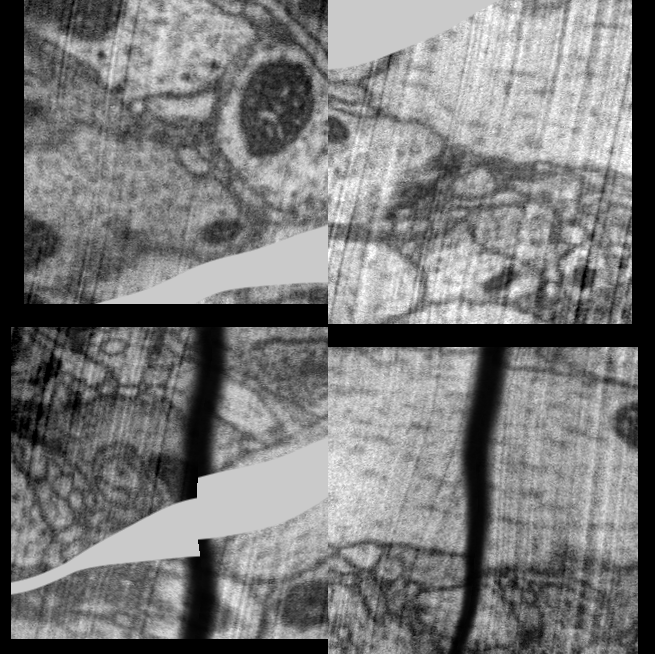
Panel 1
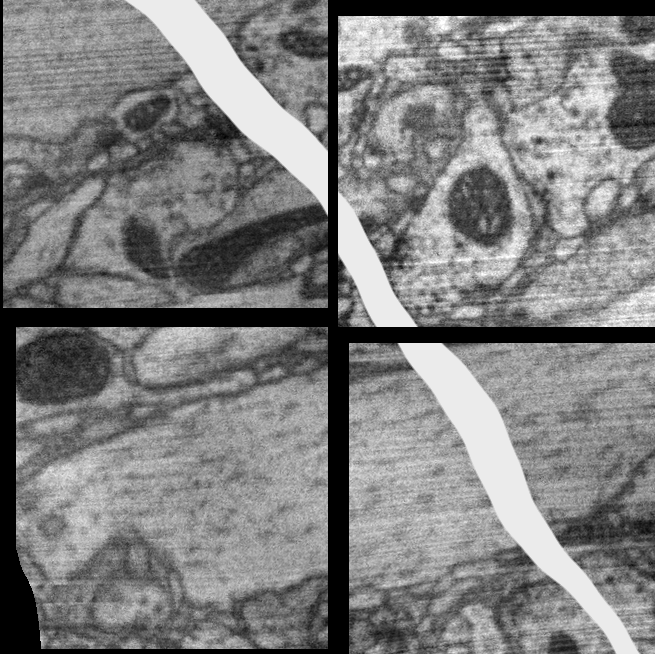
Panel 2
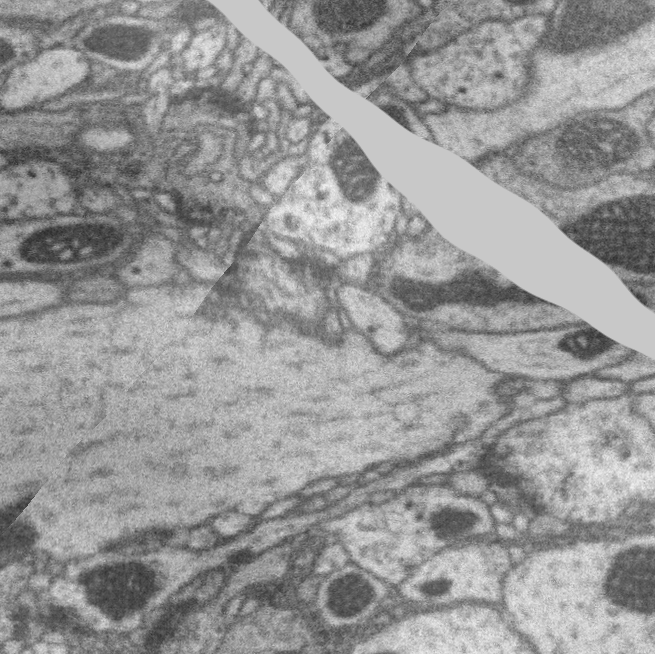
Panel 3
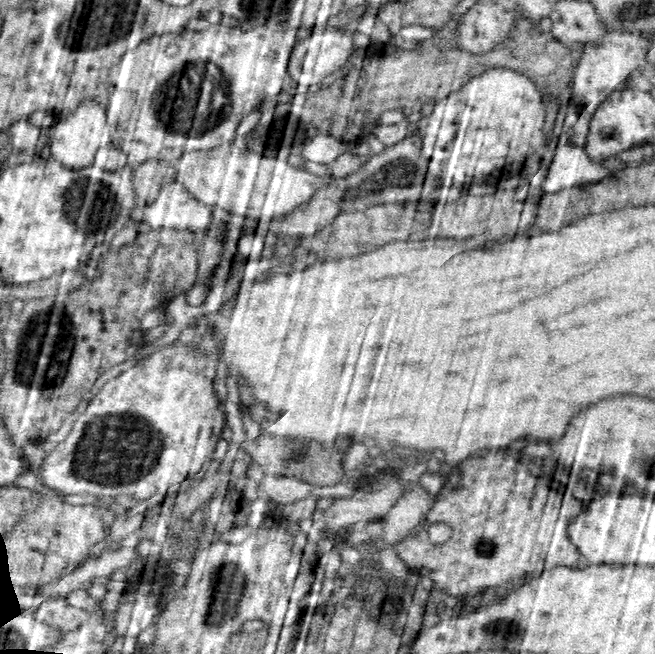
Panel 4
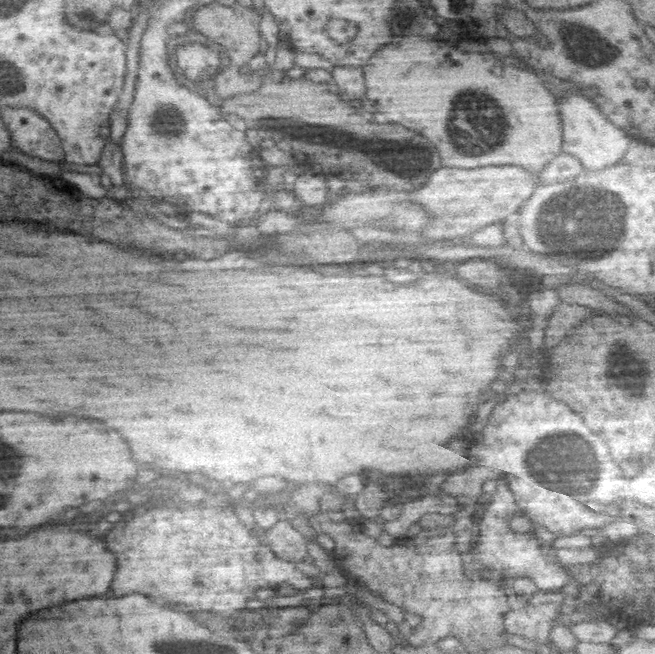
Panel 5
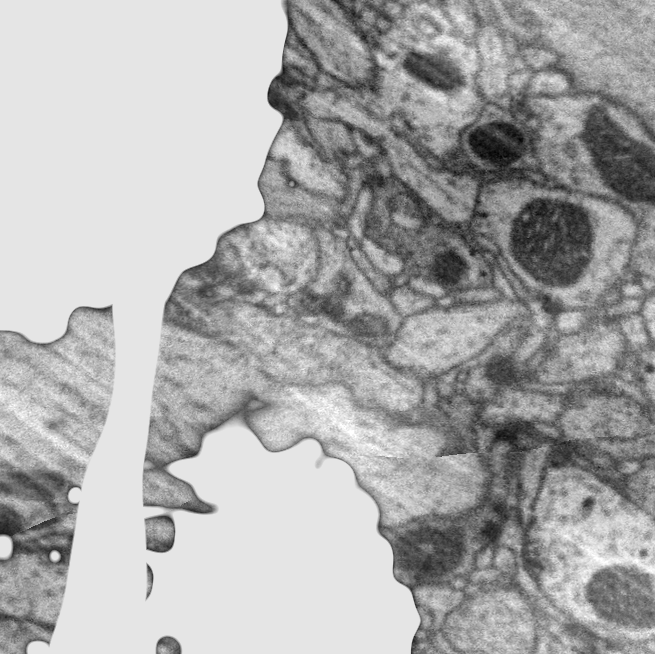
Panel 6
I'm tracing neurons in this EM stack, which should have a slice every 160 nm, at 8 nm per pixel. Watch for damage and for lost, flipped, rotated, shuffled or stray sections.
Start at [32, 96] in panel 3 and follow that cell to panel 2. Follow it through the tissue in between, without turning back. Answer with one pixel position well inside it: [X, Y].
[47, 242]

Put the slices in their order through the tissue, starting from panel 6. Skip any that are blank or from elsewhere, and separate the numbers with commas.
6, 4, 5, 2, 1, 3

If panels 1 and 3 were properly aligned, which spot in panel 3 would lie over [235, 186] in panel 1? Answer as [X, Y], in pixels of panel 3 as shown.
[382, 237]

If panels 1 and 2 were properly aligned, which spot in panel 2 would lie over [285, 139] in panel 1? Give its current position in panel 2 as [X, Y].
[478, 246]

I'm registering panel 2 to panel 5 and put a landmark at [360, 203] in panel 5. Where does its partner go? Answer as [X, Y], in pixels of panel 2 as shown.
[267, 294]

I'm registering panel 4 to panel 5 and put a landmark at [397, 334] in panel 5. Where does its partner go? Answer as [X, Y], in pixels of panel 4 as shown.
[280, 312]

